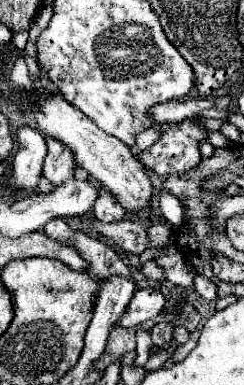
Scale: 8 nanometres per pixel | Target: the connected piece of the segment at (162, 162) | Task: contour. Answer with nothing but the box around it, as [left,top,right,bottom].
[139,120,205,176]

